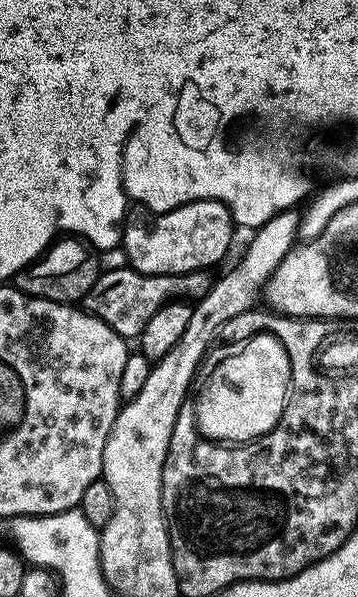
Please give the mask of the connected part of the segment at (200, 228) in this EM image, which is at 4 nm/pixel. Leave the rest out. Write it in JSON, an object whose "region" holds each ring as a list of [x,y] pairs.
{"region":[[[194,201],[167,213],[156,213],[140,225],[128,224],[121,233],[121,246],[127,253],[127,264],[130,268],[145,275],[173,275],[174,273],[192,273],[198,269],[210,270],[231,249],[231,236],[237,229],[236,222],[231,220],[231,210],[219,201]]]}

